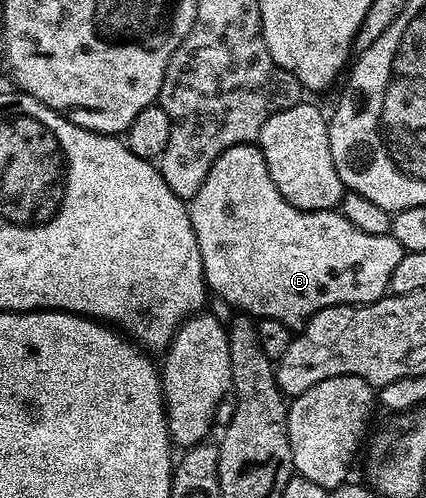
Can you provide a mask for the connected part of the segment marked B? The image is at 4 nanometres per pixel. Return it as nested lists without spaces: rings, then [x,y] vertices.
[[[255,143],[230,146],[210,166],[206,182],[198,186],[198,194],[187,201],[190,222],[198,238],[202,254],[204,282],[213,297],[225,300],[230,307],[253,318],[277,320],[290,330],[303,329],[307,320],[323,308],[339,304],[359,306],[373,304],[388,292],[390,274],[404,257],[404,247],[393,236],[366,234],[344,217],[340,210],[331,212],[300,212],[282,194],[266,170]]]

